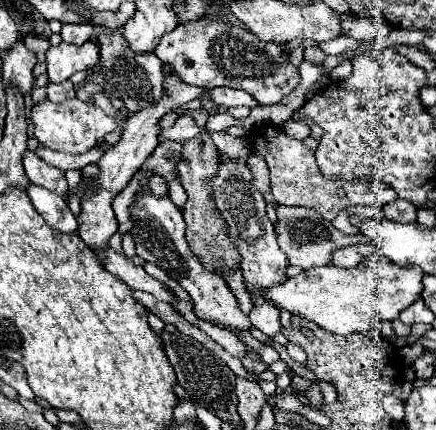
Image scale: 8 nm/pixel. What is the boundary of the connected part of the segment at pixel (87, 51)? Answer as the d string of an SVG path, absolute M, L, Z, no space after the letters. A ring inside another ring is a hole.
M87 41L83 45L61 43L47 51L47 75L51 83L63 83L73 73L91 69L99 63L99 45Z

